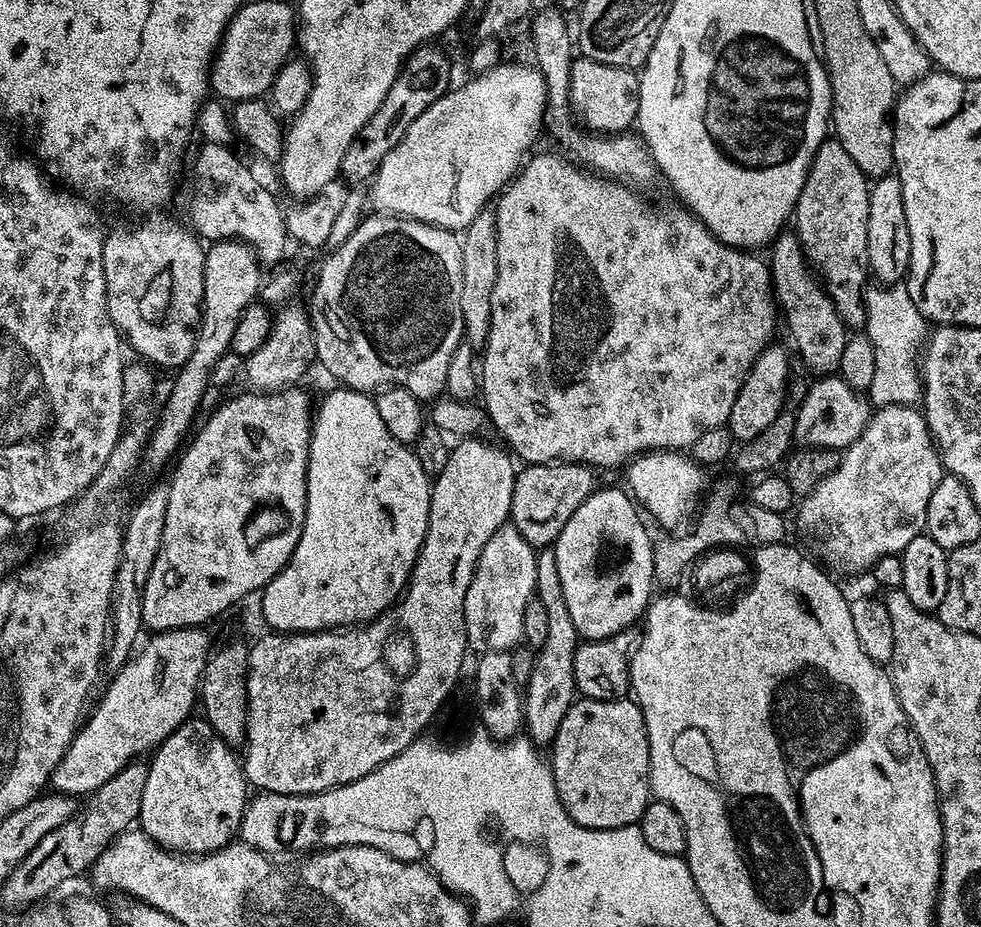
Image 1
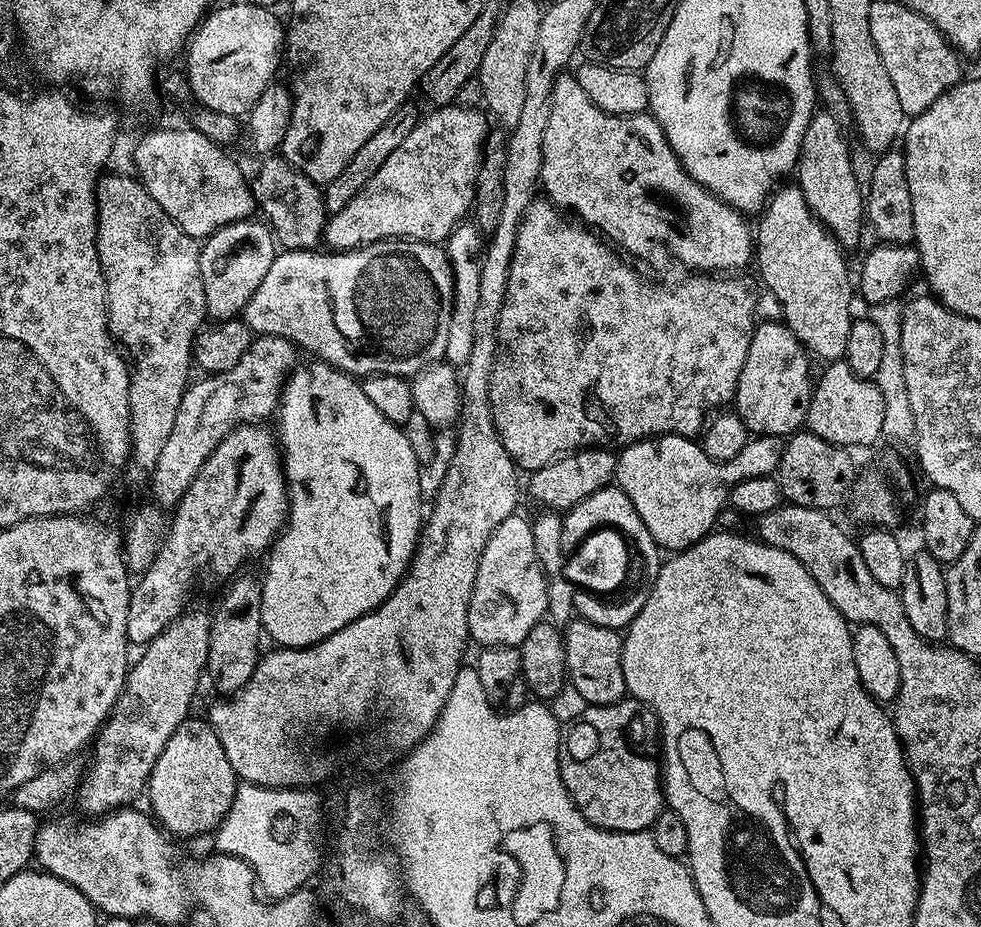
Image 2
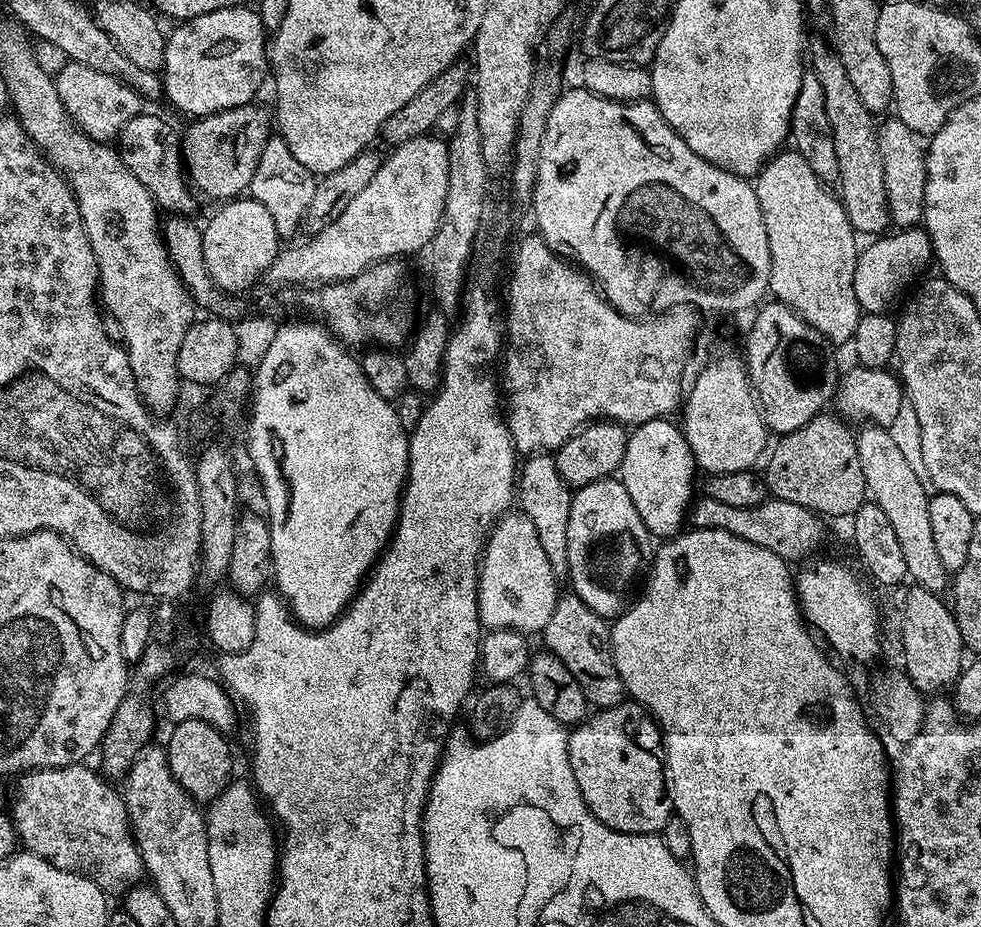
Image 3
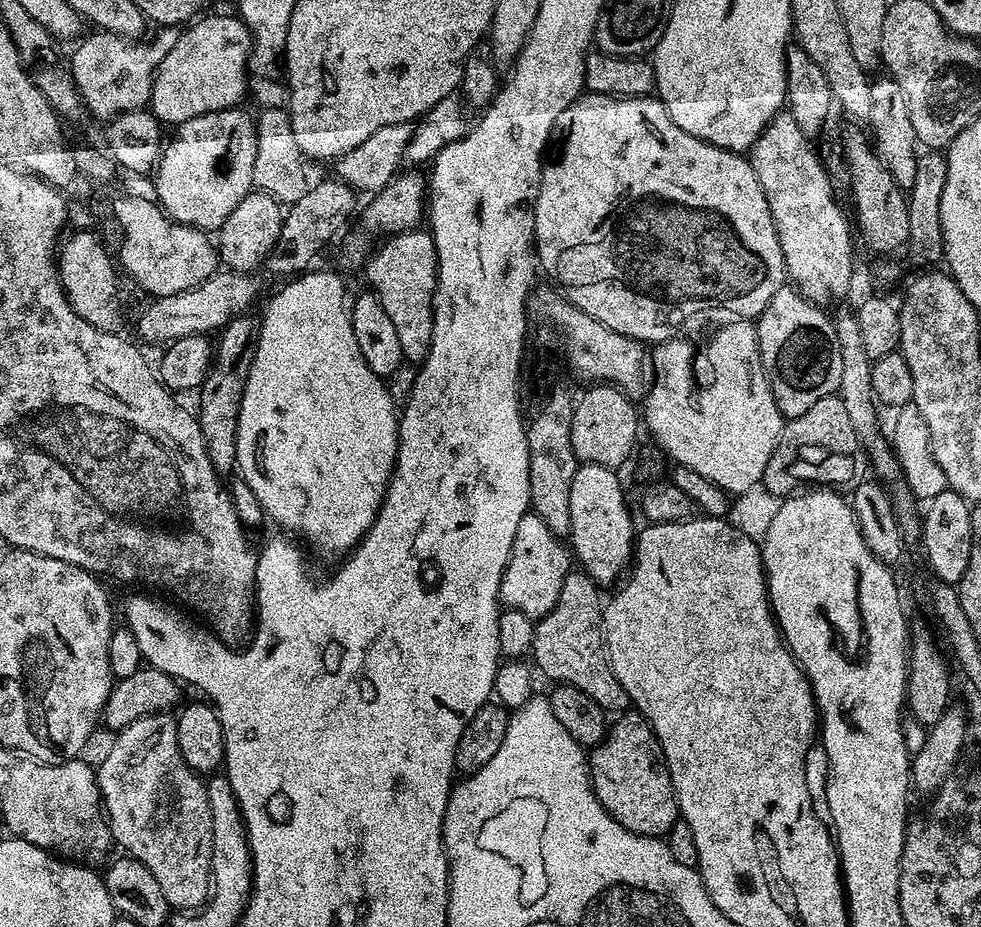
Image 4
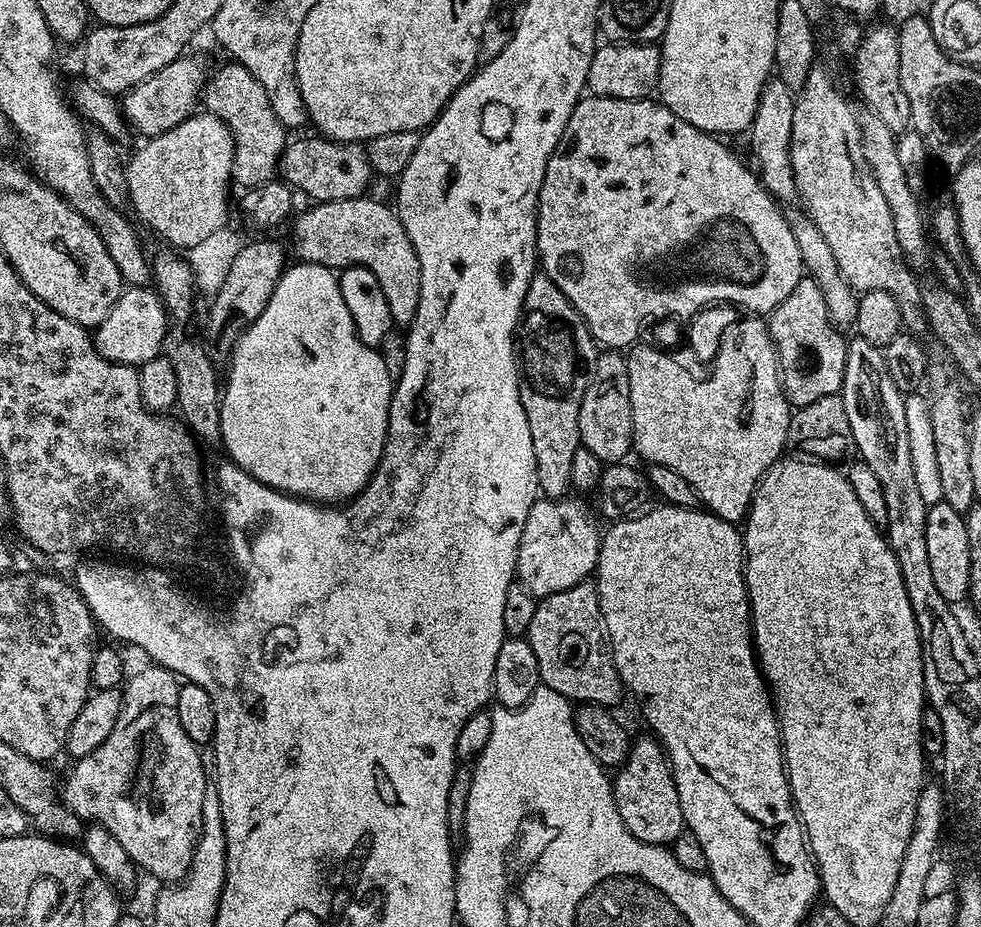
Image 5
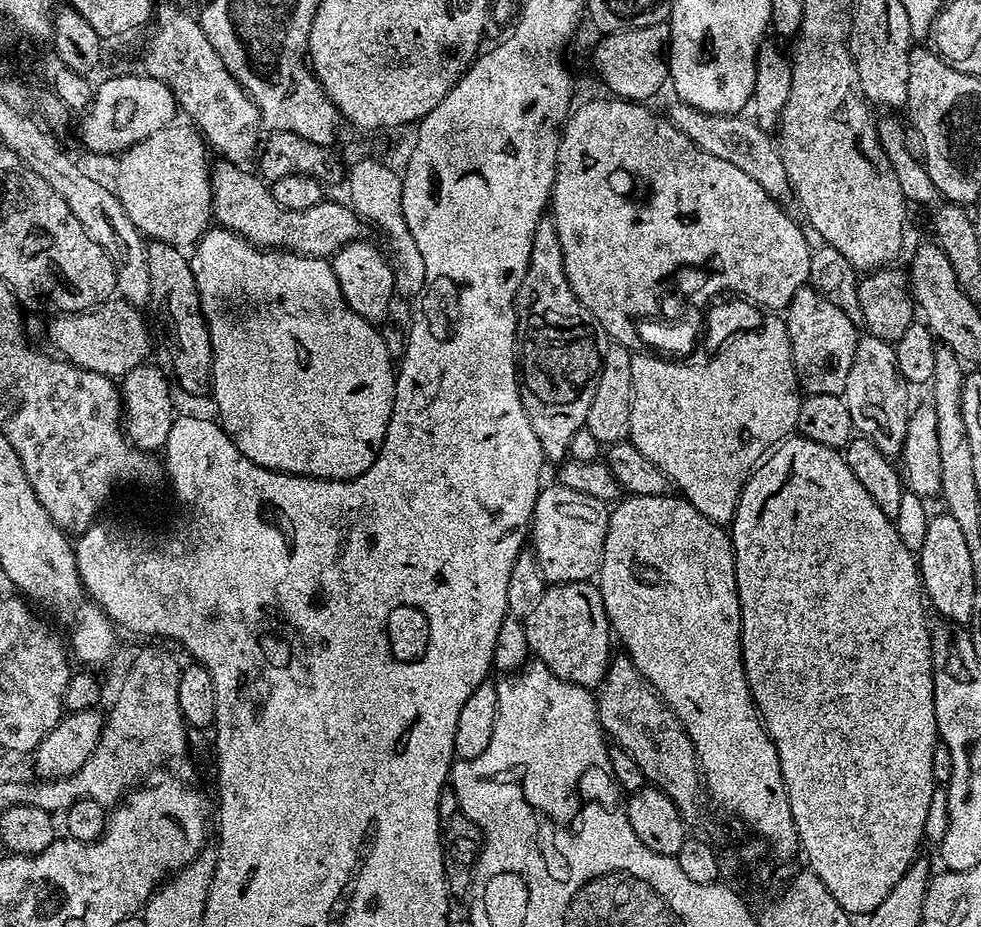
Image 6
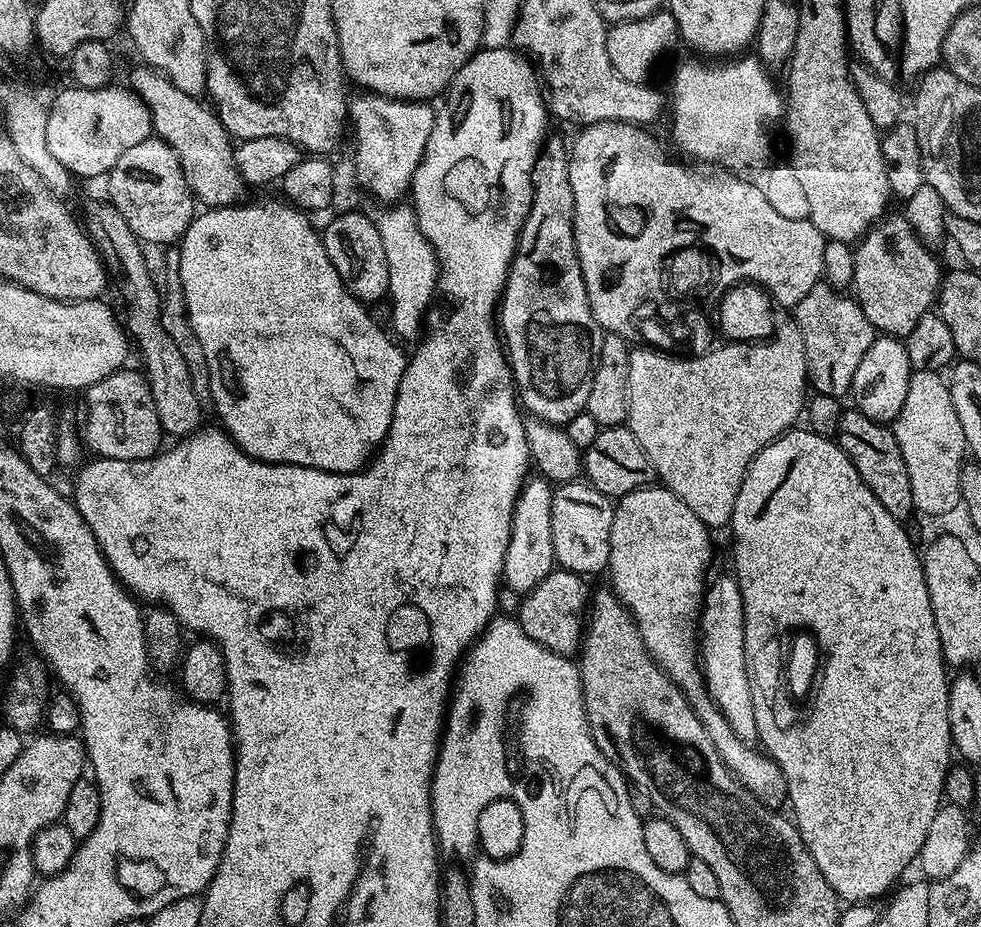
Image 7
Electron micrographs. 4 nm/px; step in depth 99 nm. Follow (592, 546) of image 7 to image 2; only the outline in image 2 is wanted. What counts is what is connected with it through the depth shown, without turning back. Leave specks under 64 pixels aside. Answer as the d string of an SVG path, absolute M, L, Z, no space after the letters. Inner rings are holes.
M513 514L496 527L478 562L478 578L474 582L474 594L470 598L468 611L468 635L484 648L519 646L535 624L545 619L548 610L548 577L545 576L538 562L538 553L534 550L532 520L520 515Z

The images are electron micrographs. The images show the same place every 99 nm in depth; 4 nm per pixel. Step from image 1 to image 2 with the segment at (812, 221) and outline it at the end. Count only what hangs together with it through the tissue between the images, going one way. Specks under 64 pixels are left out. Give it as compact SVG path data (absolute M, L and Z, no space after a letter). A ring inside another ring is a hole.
M823 110L813 112L810 122L806 126L806 134L802 134L800 158L794 169L795 176L795 183L804 192L810 210L840 245L851 250L860 240L860 231L866 228L866 192L862 187L862 180L856 177L856 168L852 165L852 152L848 149L847 142L844 141L844 132L840 129L834 113L823 112Z

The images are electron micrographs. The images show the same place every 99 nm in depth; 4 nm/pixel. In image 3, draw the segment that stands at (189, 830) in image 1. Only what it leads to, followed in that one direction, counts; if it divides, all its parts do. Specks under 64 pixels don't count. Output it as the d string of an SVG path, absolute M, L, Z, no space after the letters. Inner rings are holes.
M187 720L175 725L168 736L166 751L168 769L179 784L187 790L189 796L197 802L211 802L233 779L232 752L228 749L229 737L214 726L197 720Z

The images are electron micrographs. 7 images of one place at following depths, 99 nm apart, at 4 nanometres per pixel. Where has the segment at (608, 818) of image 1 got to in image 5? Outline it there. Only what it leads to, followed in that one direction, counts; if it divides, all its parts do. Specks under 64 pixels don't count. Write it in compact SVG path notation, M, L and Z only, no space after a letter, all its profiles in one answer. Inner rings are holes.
M648 736L631 741L629 756L615 773L617 776L614 776L612 793L618 814L622 814L622 822L630 834L634 834L634 838L647 844L671 846L678 834L686 831L684 815L667 755L659 740Z

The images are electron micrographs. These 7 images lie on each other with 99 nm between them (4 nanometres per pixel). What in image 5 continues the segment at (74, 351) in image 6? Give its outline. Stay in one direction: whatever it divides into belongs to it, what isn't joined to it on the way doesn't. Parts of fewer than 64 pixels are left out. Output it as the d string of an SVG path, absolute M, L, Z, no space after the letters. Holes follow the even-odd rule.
M128 286L123 289L116 305L95 329L96 349L113 364L139 366L161 355L169 330L168 312L151 287Z

